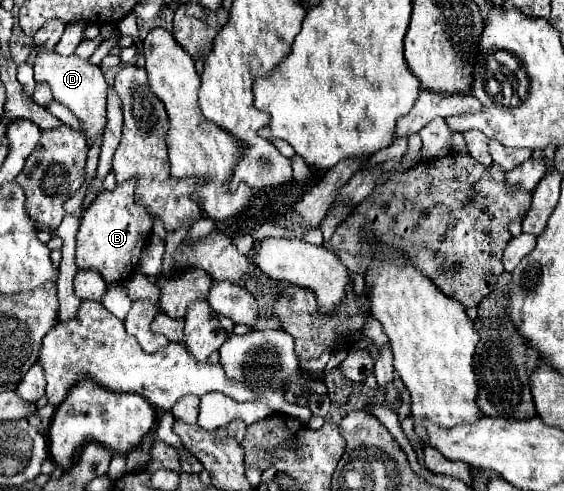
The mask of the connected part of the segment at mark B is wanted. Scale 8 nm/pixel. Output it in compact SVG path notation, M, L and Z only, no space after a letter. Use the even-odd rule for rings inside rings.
M127 180L111 192L103 190L85 210L77 232L77 266L101 272L109 284L125 282L135 274L141 250L153 228L149 212L135 200L135 182L137 180Z

